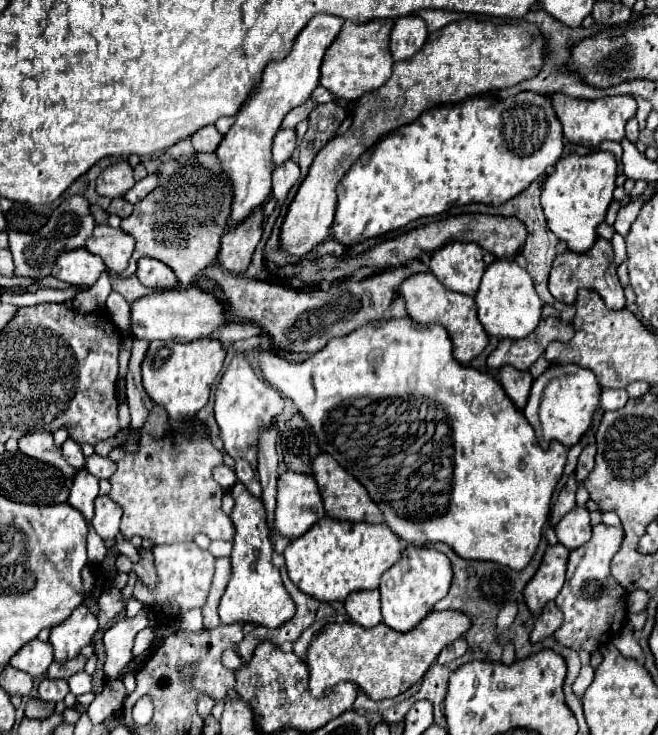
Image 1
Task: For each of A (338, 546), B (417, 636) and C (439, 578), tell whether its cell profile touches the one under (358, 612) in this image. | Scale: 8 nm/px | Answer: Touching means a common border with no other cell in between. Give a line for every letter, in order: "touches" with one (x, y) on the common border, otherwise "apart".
A: touches (360, 590)
B: touches (362, 625)
C: touches (379, 604)

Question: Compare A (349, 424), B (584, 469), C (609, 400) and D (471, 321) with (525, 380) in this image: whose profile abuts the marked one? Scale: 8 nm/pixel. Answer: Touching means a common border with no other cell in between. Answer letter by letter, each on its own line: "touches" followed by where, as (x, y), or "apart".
A: touches (507, 394)
B: apart
C: apart
D: apart

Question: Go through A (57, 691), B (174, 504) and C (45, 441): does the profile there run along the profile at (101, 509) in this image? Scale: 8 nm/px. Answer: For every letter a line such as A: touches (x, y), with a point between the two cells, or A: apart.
A: apart
B: touches (120, 508)
C: apart

